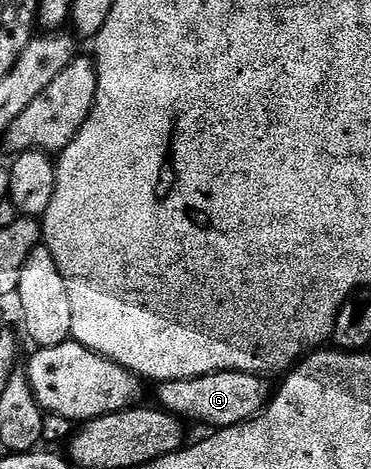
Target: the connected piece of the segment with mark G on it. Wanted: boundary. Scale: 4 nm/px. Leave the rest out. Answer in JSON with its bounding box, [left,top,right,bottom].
[155,371,273,430]

